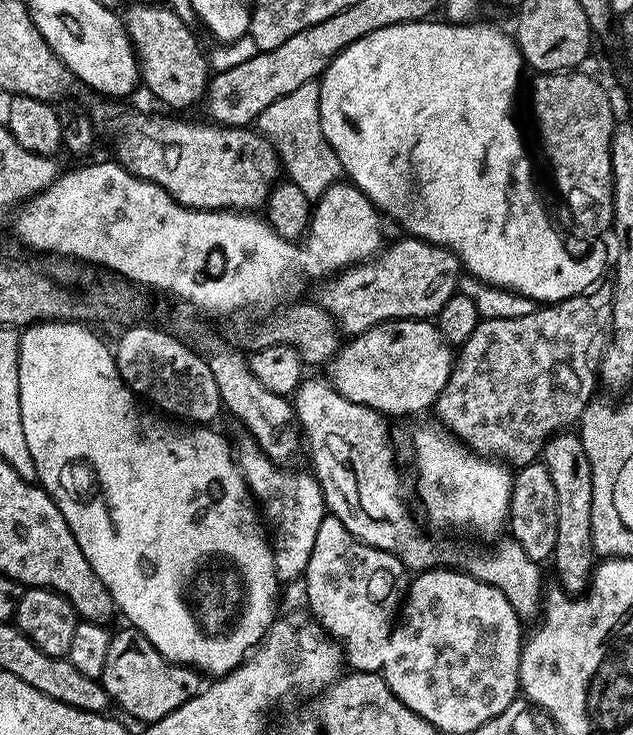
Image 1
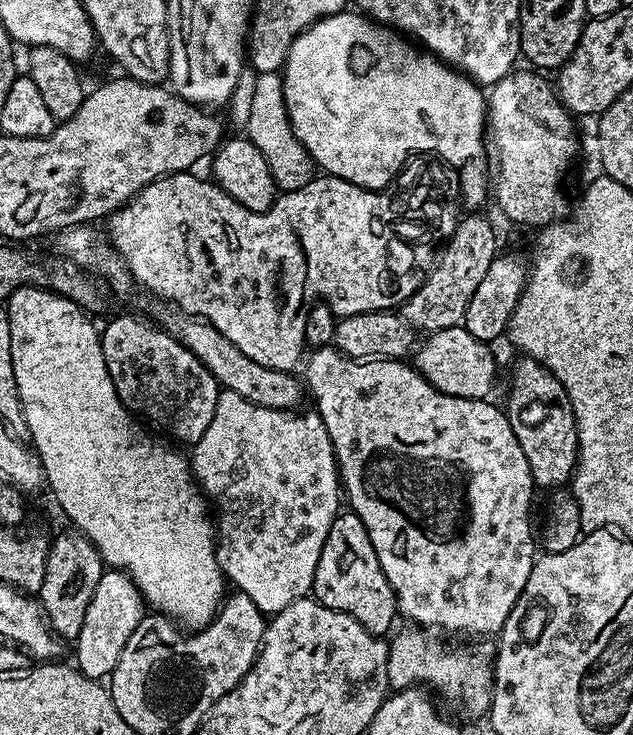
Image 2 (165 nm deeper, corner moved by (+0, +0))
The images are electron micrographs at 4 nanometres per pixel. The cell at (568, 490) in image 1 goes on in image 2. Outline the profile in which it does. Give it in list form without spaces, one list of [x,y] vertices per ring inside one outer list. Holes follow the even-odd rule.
[[[527,354],[517,355],[512,364],[512,393],[508,396],[508,421],[530,462],[532,483],[537,489],[563,489],[576,471],[578,434],[572,403],[558,378],[543,362]]]

